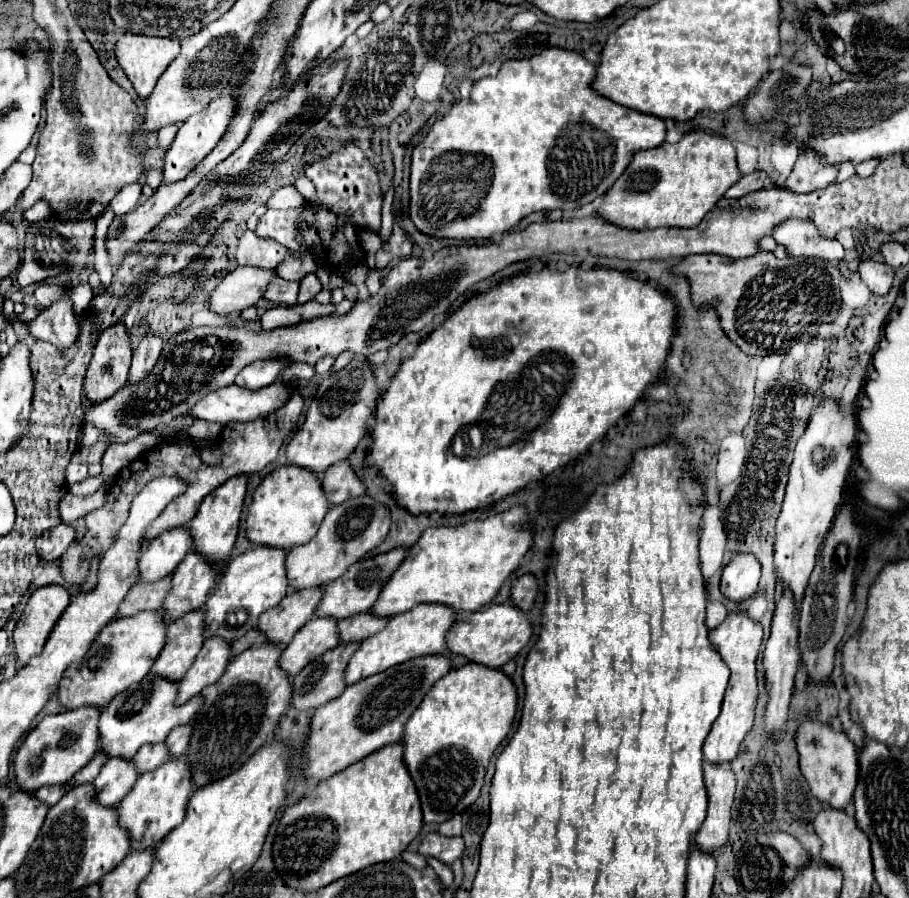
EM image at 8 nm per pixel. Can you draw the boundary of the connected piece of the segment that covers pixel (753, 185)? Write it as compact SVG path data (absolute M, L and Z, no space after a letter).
M756 170L756 172L752 172L752 174L742 176L732 188L726 190L724 196L726 196L726 198L742 198L742 196L746 196L746 194L750 194L750 192L760 190L760 188L764 186L764 180L766 180L766 172Z

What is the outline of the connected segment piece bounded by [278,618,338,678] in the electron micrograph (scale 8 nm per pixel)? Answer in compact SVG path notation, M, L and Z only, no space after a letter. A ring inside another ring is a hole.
M312 618L308 620L292 638L292 642L282 650L278 666L288 674L296 676L306 664L316 660L316 656L322 656L324 652L336 648L338 644L338 622L336 620L324 620L324 618Z

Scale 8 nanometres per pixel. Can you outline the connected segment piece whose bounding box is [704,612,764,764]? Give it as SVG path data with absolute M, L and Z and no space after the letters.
M730 612L726 620L710 632L712 644L716 644L722 660L730 668L730 682L726 688L726 696L722 702L722 712L712 724L708 738L704 740L704 760L712 764L732 762L738 754L740 742L750 732L754 722L754 708L758 702L758 678L756 678L756 658L762 644L762 624L758 620L748 618L744 612Z

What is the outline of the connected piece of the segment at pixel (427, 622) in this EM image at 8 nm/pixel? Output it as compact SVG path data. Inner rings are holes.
M420 604L404 614L392 616L388 620L388 624L384 626L384 630L366 638L360 644L358 652L352 654L352 660L348 662L348 668L344 672L344 682L356 684L362 678L384 672L396 664L408 662L412 658L420 658L420 656L428 656L428 654L444 654L446 652L444 638L446 638L446 632L450 630L452 622L454 622L454 610L448 606L442 606L442 604Z

